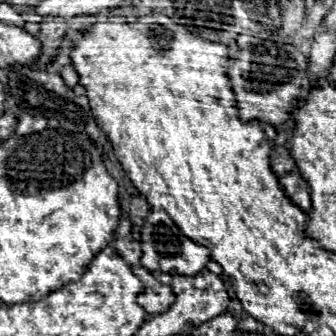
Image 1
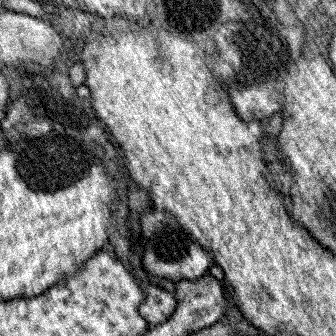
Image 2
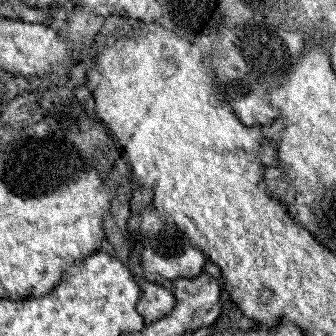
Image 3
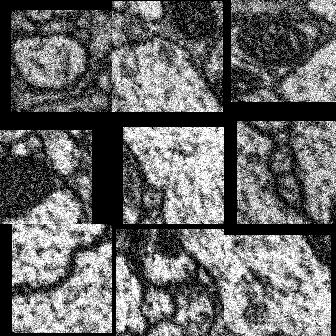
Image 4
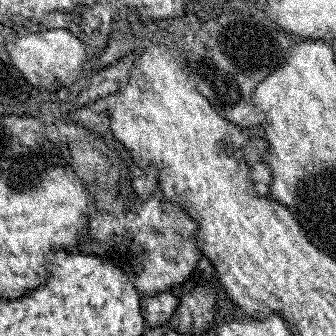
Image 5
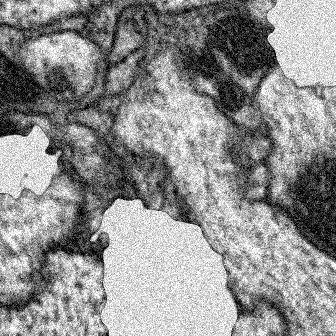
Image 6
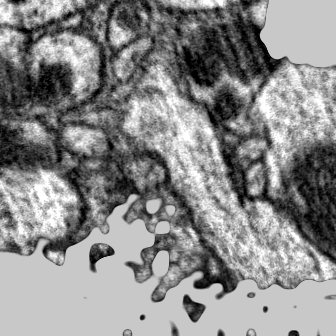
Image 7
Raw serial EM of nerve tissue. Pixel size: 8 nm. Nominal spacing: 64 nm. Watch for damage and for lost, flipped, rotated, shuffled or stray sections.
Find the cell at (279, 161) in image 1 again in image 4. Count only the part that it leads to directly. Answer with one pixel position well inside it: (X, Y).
(281, 163)

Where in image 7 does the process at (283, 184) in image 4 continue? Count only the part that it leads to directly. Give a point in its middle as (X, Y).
(255, 181)

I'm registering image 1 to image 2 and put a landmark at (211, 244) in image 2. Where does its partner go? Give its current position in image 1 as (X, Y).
(203, 242)

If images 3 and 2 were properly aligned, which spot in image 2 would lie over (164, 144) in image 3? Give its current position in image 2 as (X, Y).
(162, 140)

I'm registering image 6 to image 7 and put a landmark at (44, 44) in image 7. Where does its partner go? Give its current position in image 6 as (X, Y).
(44, 43)

